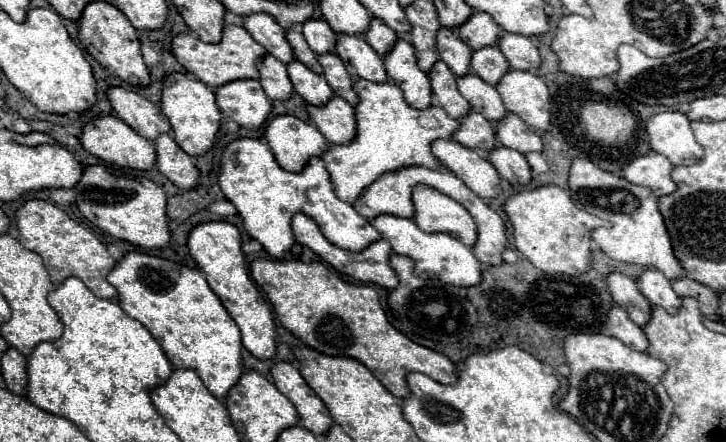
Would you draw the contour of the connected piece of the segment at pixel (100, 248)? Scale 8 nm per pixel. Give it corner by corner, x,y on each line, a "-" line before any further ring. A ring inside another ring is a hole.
27,201
17,211
17,227
19,227
19,243
35,251
51,277
53,285
61,285
67,277
81,279
97,297
101,299
117,299
117,289
107,283
107,273
115,267
113,257
105,249
105,245
85,227
75,223
65,211
47,203
47,201

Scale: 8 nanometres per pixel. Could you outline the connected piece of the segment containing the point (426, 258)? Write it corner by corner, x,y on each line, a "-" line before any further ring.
379,215
373,221
373,227
387,239
395,253
407,255
415,261
415,273
421,279
439,279
455,287
473,287
481,283
481,263
475,259
471,247
463,245
457,237
447,233
425,233
417,227
413,219
403,219
395,215

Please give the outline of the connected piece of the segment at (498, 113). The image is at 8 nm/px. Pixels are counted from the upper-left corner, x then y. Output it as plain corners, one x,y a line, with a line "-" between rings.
469,73
465,77
457,79
461,95
471,103
471,109
481,113
489,121
501,121
507,115
507,109
497,93
497,89
489,83
485,83
475,73

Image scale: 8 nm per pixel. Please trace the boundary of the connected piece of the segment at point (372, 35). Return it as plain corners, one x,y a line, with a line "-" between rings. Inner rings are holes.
377,17
371,21
371,27
363,37
365,37
365,41
369,41
369,45
373,45
373,49
379,55
389,53
395,47
395,41
397,41
397,33

